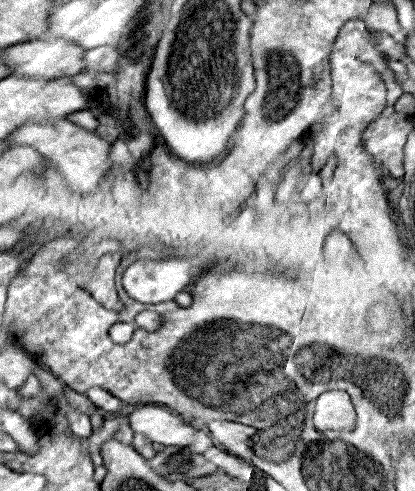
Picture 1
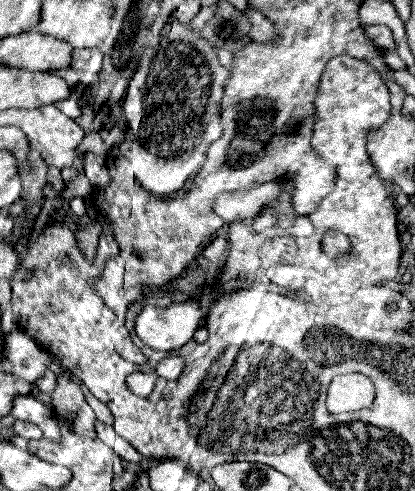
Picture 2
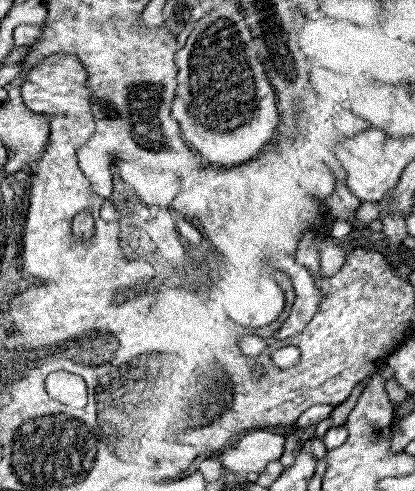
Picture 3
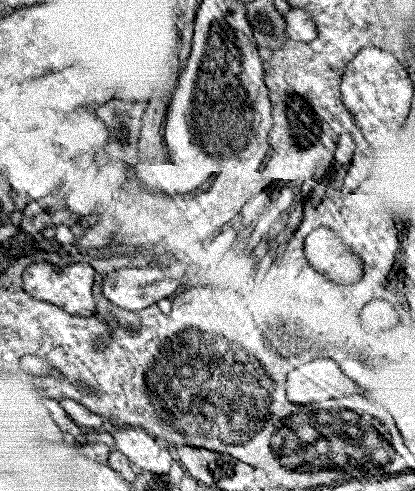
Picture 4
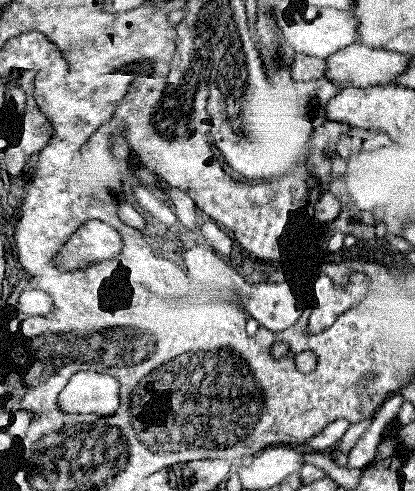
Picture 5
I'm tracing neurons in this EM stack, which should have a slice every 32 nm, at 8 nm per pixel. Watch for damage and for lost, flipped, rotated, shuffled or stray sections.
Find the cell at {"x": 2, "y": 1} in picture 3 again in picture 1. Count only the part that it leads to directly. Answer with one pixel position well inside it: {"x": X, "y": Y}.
{"x": 406, "y": 19}

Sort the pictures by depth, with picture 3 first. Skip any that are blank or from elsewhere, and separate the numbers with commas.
3, 2, 1, 5, 4

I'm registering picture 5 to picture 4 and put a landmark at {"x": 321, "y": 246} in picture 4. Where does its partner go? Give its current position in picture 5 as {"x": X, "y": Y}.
{"x": 98, "y": 239}

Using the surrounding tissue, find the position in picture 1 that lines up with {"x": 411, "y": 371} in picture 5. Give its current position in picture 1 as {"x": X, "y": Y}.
{"x": 24, "y": 347}

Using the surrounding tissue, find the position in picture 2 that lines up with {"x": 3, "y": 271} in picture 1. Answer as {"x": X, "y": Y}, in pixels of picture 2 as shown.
{"x": 5, "y": 263}

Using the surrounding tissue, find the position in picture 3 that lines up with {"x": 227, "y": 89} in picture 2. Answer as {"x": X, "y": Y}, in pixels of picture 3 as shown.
{"x": 174, "y": 72}

